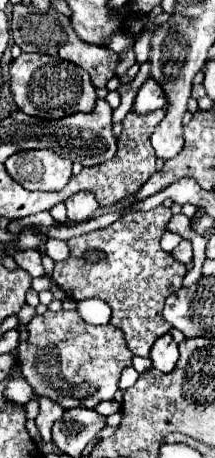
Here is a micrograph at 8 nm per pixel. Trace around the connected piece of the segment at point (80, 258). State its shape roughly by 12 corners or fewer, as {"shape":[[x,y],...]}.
{"shape":[[134,211],[68,241],[52,279],[110,305],[150,357],[186,267],[160,237],[172,211]]}

